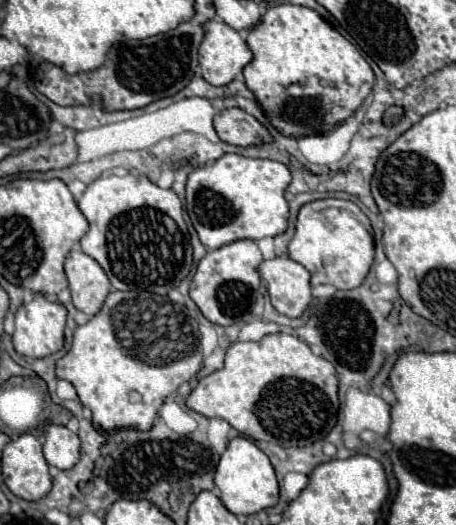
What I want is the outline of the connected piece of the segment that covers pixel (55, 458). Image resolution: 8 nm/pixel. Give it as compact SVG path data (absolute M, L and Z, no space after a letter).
M50 425L44 439L44 459L58 469L72 469L80 457L80 439L62 425Z

